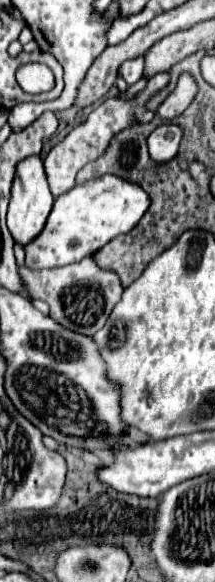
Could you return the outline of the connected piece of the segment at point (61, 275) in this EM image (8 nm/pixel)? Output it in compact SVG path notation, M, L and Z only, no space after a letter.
M93 255L85 257L79 263L67 267L55 267L55 269L31 271L27 267L19 267L19 275L29 297L47 301L51 307L51 317L59 325L75 333L83 333L87 337L93 337L105 325L105 321L109 319L113 307L117 305L123 293L119 277L111 271L99 269L93 261Z

